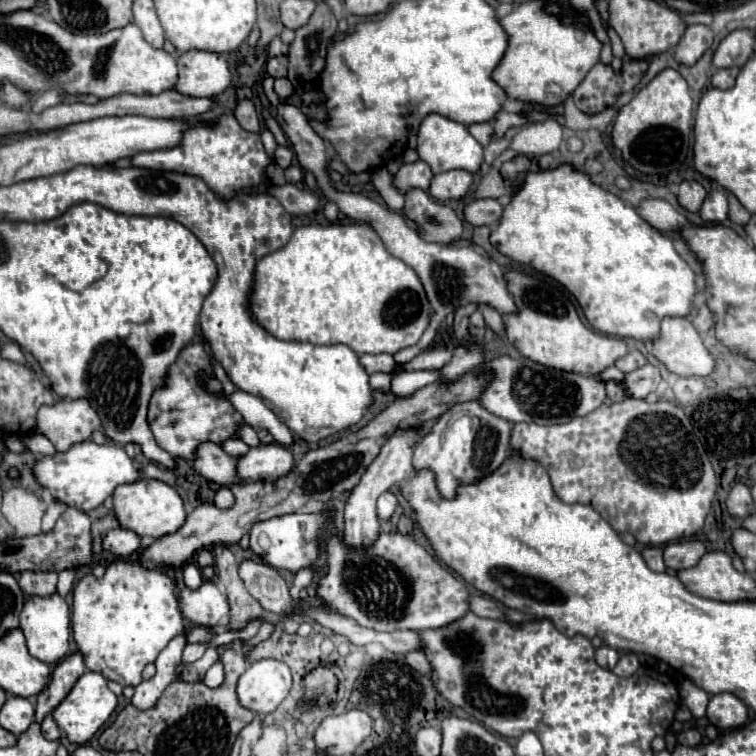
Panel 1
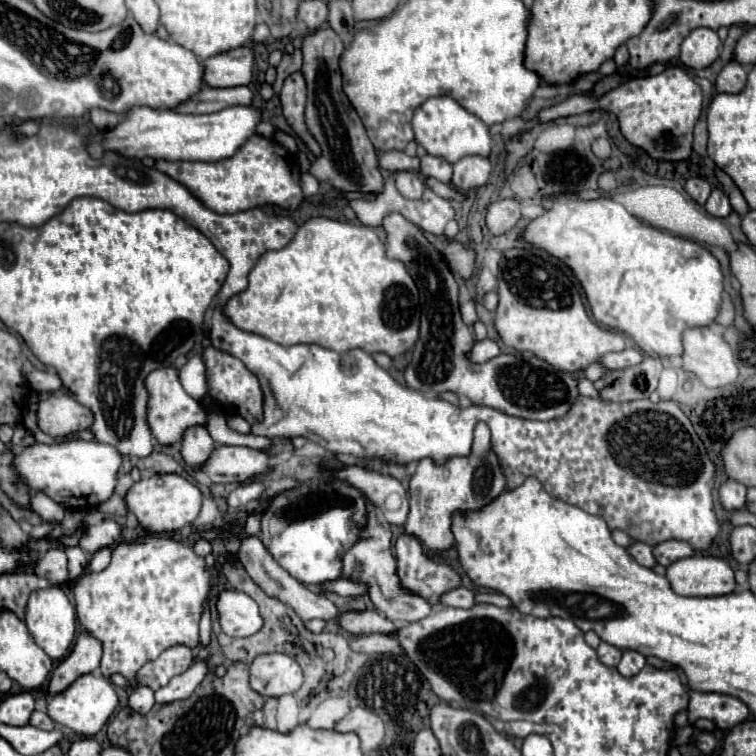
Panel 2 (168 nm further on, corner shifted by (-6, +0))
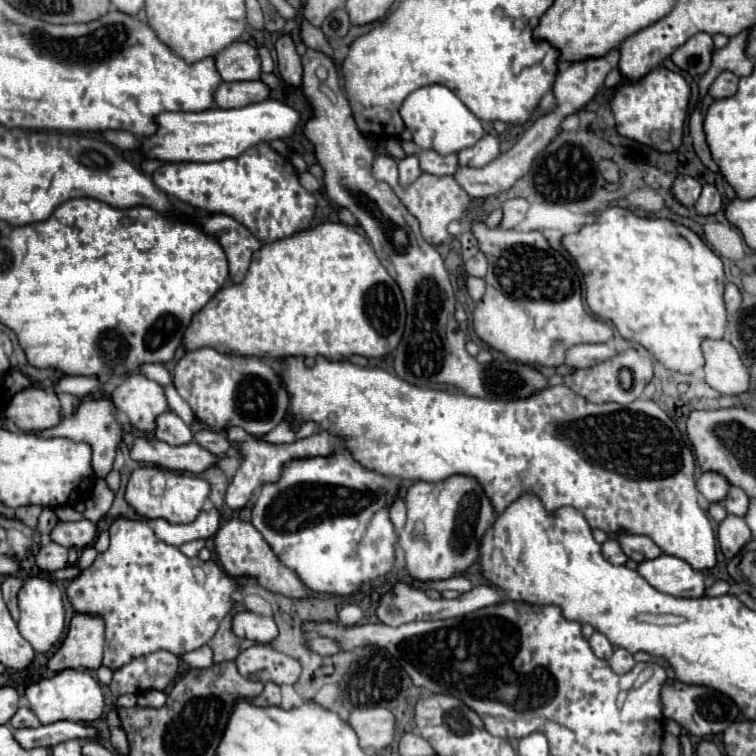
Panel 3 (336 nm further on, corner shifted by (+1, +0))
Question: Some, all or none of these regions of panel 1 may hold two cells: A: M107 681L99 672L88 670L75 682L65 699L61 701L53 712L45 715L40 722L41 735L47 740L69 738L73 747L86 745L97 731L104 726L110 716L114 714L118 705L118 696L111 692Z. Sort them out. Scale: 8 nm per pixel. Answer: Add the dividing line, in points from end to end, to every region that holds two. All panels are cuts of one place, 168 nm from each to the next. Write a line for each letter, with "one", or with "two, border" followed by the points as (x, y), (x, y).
A: two, border (50, 713), (54, 722), (61, 730), (63, 737)

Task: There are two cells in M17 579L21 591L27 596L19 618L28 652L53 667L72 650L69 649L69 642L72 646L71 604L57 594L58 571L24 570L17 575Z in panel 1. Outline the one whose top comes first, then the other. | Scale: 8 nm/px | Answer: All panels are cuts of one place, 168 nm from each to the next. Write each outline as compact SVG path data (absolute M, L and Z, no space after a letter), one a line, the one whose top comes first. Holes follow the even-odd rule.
M24 570L17 575L17 579L21 591L26 596L46 597L57 593L58 571L56 570Z
M57 593L46 597L36 595L26 597L19 615L20 629L25 636L28 652L32 656L53 667L56 663L63 661L66 655L71 652L72 648L69 649L69 642L72 646L70 611L69 600L62 598Z

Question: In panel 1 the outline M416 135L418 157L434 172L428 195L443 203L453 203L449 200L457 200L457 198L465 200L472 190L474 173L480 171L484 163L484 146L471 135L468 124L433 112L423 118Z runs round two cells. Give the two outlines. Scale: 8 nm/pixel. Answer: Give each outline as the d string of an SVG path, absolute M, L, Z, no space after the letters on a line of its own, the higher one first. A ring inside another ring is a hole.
M433 112L423 118L416 135L418 157L427 163L434 174L456 169L477 173L484 163L484 146L471 135L468 124Z
M462 169L434 174L428 189L428 195L443 203L453 203L449 200L457 200L457 198L464 198L465 200L472 190L473 175L474 173Z

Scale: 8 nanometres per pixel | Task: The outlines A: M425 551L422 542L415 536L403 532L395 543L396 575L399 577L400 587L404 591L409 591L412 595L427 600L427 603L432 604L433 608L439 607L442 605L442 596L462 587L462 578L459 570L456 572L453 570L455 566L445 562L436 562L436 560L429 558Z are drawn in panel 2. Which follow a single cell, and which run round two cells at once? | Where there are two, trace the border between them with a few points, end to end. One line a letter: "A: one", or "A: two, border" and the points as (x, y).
A: one

